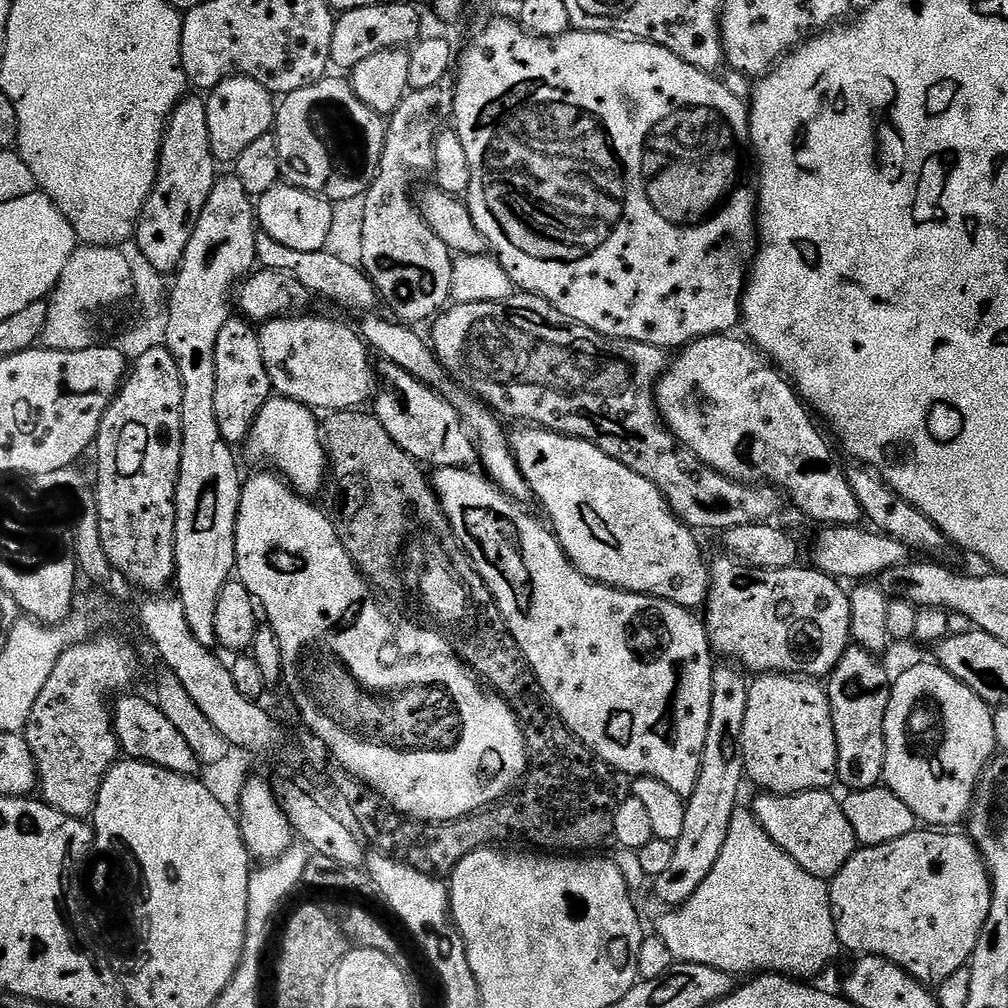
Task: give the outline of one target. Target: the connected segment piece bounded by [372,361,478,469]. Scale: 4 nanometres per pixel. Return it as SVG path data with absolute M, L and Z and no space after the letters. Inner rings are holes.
M381 361L377 375L382 378L382 391L375 393L372 412L390 438L403 452L410 454L417 463L432 468L471 467L478 458L471 433L462 424L460 415L439 393L421 383L408 371Z

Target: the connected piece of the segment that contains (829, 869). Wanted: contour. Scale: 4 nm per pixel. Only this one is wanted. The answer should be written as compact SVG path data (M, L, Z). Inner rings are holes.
M828 790L799 792L793 796L760 794L750 804L750 811L755 814L768 837L782 846L782 850L786 850L786 854L790 854L790 858L794 858L794 862L806 870L806 874L814 874L826 881L831 881L858 851L854 826L850 826L850 821L846 819L843 803L835 800L832 794Z

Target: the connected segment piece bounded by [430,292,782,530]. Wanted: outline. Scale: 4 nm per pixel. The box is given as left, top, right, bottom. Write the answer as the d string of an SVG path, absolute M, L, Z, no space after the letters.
M529 292L514 294L498 304L453 303L431 321L430 327L432 351L436 353L440 365L455 383L482 400L493 413L505 421L520 420L516 422L563 436L578 436L598 446L598 450L610 454L610 458L622 462L622 466L630 466L634 474L642 474L642 478L654 482L672 507L672 513L689 528L727 530L762 524L771 521L772 515L779 510L782 496L777 489L741 484L721 472L715 472L668 431L660 418L654 391L670 363L665 349L633 340L612 340L566 318L554 310L550 302L540 296L531 296Z

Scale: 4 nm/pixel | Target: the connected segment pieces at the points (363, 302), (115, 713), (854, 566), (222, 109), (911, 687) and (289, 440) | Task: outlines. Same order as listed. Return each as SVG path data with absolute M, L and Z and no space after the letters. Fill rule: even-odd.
M262 230L256 235L256 259L263 269L290 275L293 279L297 279L302 286L305 286L311 295L322 296L356 315L356 318L373 315L377 311L376 306L380 304L379 293L363 269L337 259L337 257L328 254L325 249L318 251L293 250L280 242L274 242Z
M124 696L114 704L111 709L118 748L125 757L133 760L145 760L159 768L177 772L183 776L196 776L201 771L200 760L195 756L194 750L184 738L182 733L159 710L157 703L144 696Z
M824 526L819 529L820 533L816 536L816 545L812 548L811 563L819 572L824 572L827 576L831 576L837 582L845 582L844 580L852 580L851 582L864 582L869 578L878 578L886 570L897 568L903 564L909 563L910 550L906 546L902 546L902 542L898 542L894 538L885 536L883 532L875 530L867 530L863 532L860 526Z
M228 76L207 93L206 122L210 126L210 146L214 158L221 164L240 160L246 146L265 139L273 131L276 123L277 101L273 93L266 90L254 78Z
M939 663L916 664L908 668L900 677L891 681L892 693L886 706L884 737L886 738L886 758L884 759L883 783L916 816L917 821L926 823L936 830L948 830L963 821L972 810L972 797L976 794L976 783L989 760L997 755L994 738L993 709L970 686L958 682Z
M273 395L266 406L262 406L250 430L247 448L249 458L260 464L256 466L267 465L269 469L275 470L296 495L305 498L316 498L319 492L321 495L329 475L328 454L324 451L322 424L313 409L284 396Z

